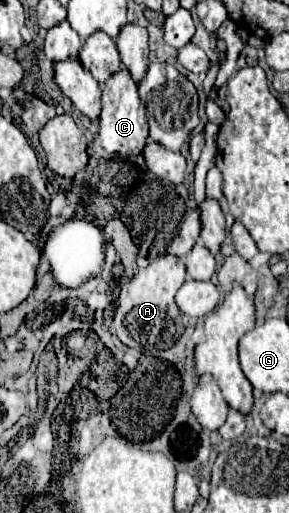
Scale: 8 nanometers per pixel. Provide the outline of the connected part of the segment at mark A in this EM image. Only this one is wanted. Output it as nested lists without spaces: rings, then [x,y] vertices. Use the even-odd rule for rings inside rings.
[[[164,255],[146,269],[140,269],[138,275],[128,279],[120,289],[118,307],[112,321],[112,331],[116,333],[116,337],[124,345],[142,351],[170,349],[184,333],[182,313],[174,303],[174,295],[184,281],[186,281],[184,263],[174,255]]]

